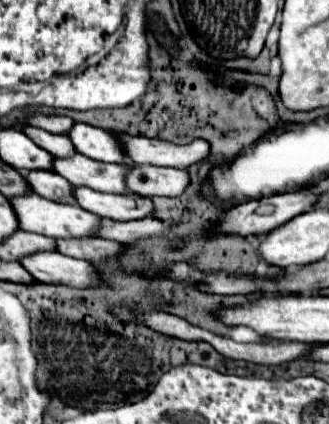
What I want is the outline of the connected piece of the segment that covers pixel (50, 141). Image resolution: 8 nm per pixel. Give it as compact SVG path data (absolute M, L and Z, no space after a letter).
M31 125L23 127L23 133L33 143L37 143L41 149L49 151L53 157L69 157L69 155L77 153L77 149L73 147L73 141L67 135L53 135L53 133L47 133L47 131L31 127Z

